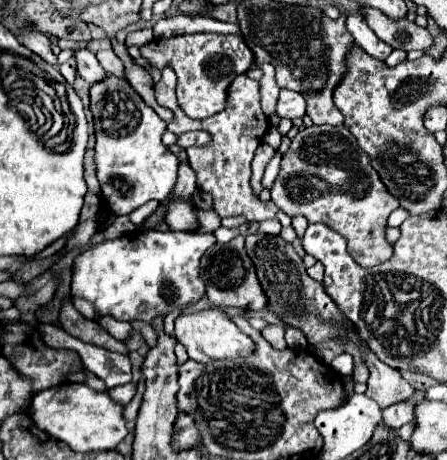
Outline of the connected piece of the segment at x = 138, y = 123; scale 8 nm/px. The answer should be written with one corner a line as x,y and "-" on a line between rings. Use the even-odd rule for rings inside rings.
107,77
105,81
91,87
91,111
95,117
95,161
97,161
97,179
103,189
105,203
113,209
115,215
129,215
143,203
155,199
165,205
163,221
171,231
195,233
199,229
197,207
191,199
175,199
173,189
177,183
177,165
179,159
161,143
161,135
167,129
167,123
135,93
127,79

